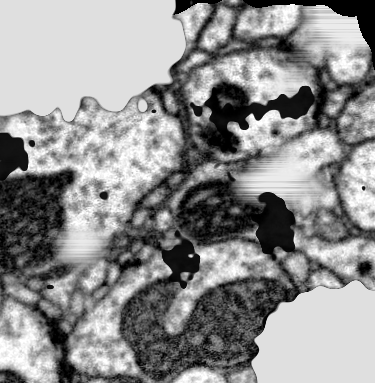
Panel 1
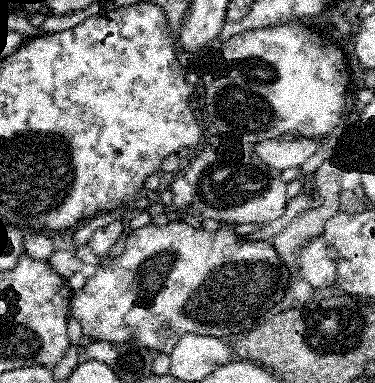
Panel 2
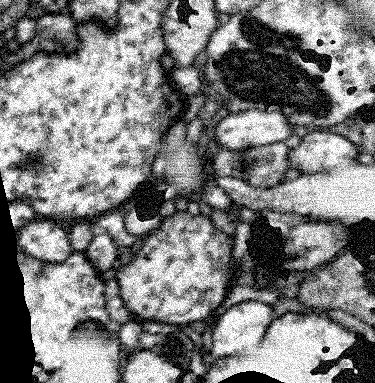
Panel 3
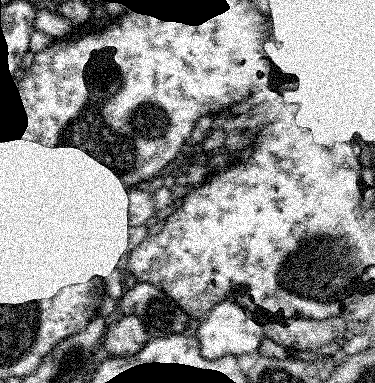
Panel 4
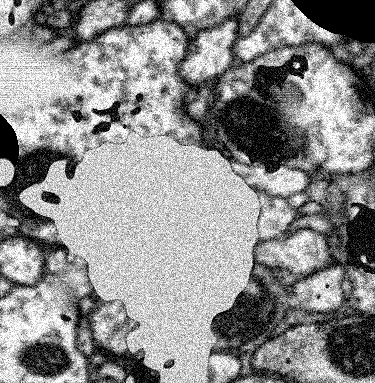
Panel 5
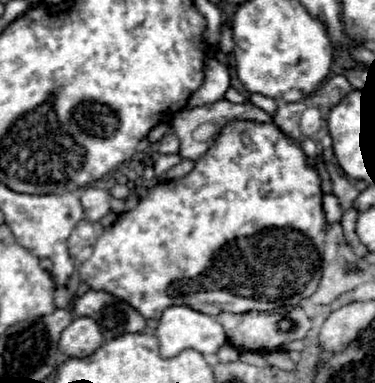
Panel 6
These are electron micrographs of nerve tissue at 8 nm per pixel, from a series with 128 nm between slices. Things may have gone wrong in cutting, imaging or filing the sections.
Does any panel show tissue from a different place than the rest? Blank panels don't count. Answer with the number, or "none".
none

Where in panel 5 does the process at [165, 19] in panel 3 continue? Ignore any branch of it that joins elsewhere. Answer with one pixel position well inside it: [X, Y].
[211, 53]

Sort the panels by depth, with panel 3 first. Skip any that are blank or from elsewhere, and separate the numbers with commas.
3, 5, 2, 1, 6, 4

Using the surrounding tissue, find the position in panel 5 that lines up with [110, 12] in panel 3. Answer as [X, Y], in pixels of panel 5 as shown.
[121, 45]

